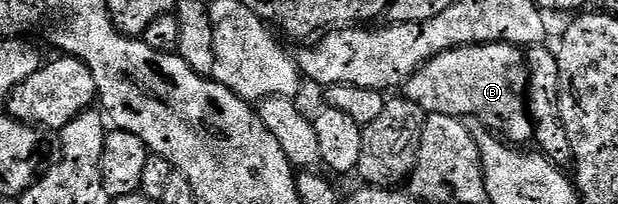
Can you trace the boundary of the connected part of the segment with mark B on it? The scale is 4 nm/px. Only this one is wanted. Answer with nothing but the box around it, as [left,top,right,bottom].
[403,43,533,147]

